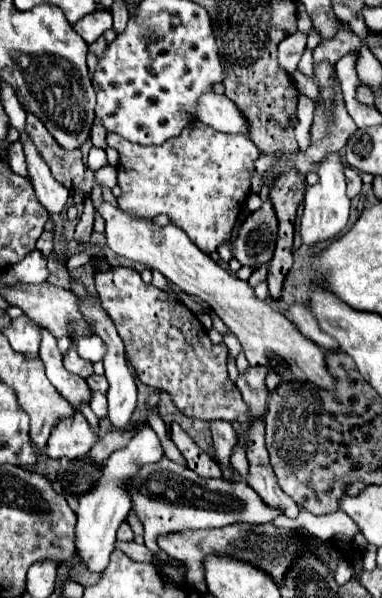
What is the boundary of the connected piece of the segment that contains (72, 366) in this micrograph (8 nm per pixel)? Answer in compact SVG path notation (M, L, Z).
M71 344L71 348L65 352L63 356L63 364L69 372L81 376L81 378L89 378L93 374L93 362L87 362L83 360L79 354L77 354L77 346Z

